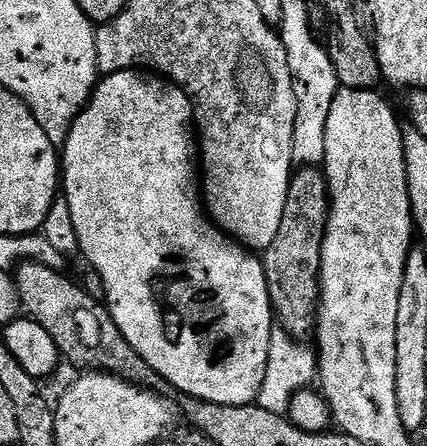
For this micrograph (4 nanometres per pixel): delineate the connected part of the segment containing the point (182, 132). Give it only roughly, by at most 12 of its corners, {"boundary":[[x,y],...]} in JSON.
{"boundary":[[105,76],[60,149],[81,258],[128,345],[249,407],[276,329],[211,222],[194,106]]}

